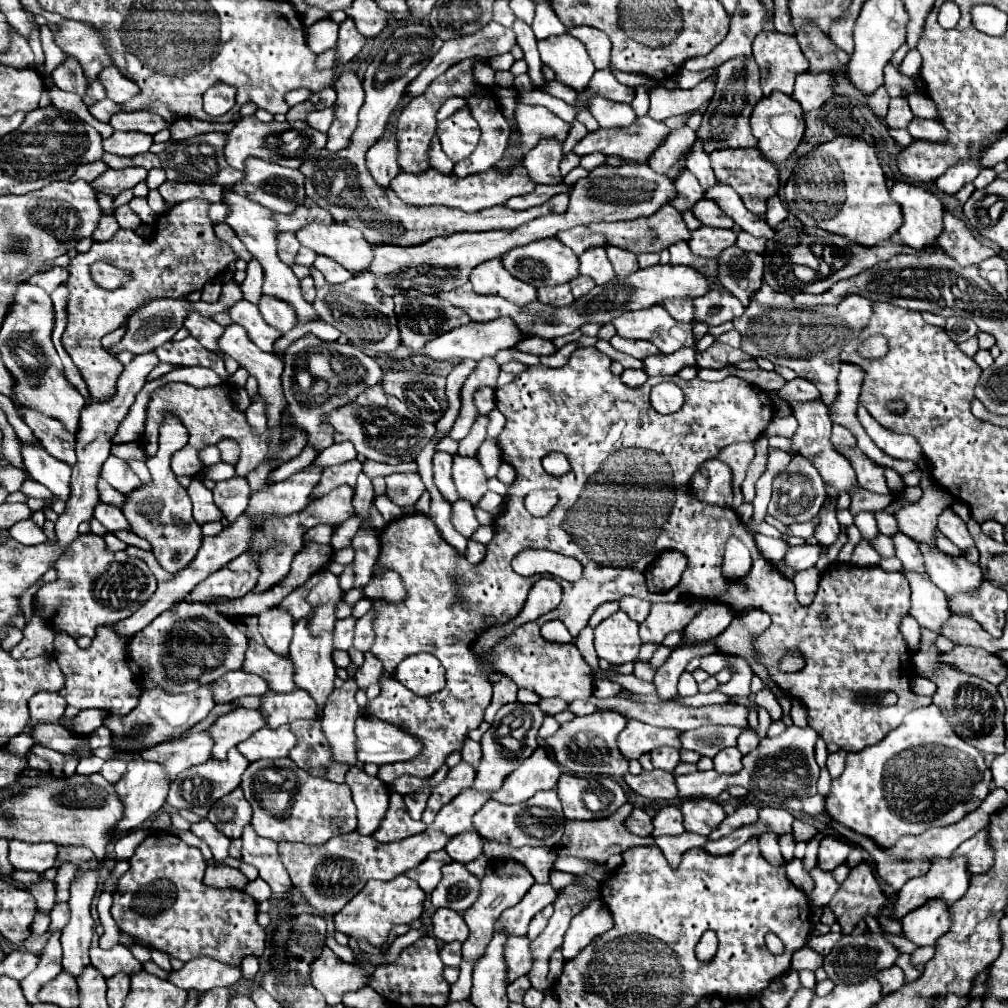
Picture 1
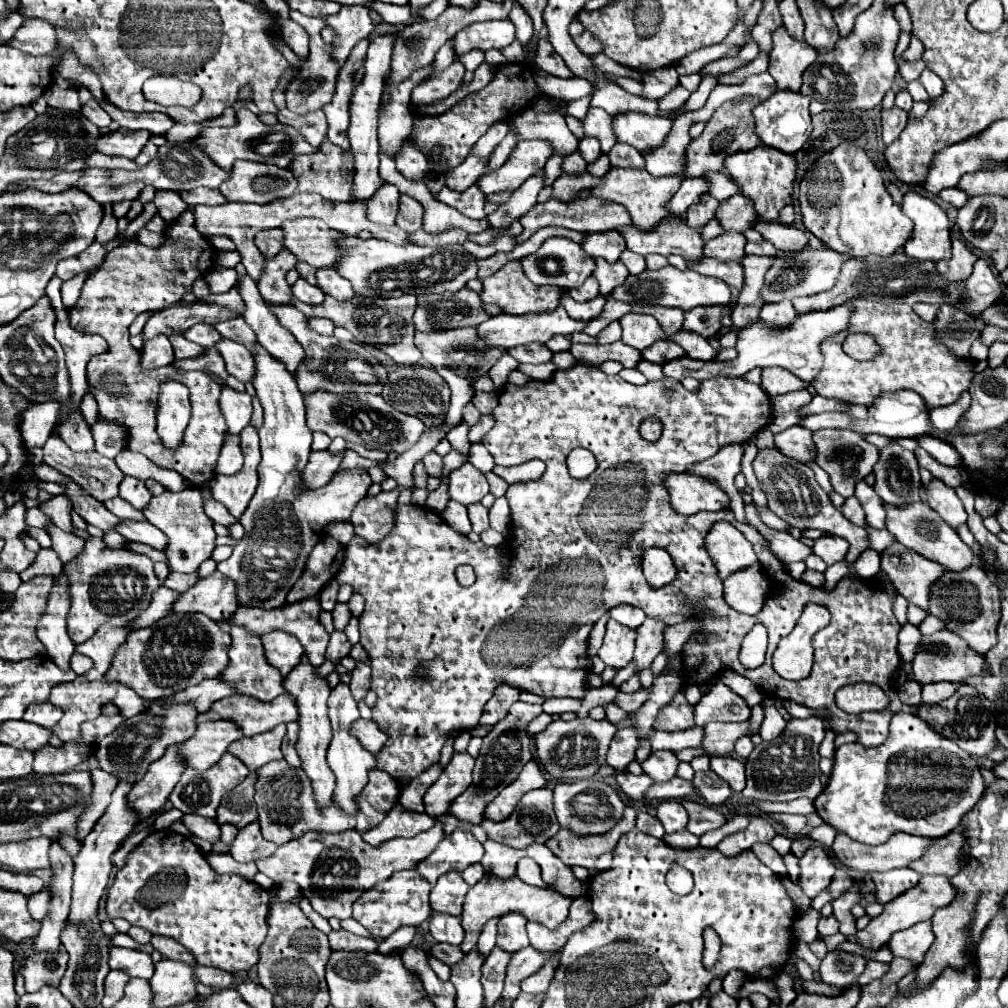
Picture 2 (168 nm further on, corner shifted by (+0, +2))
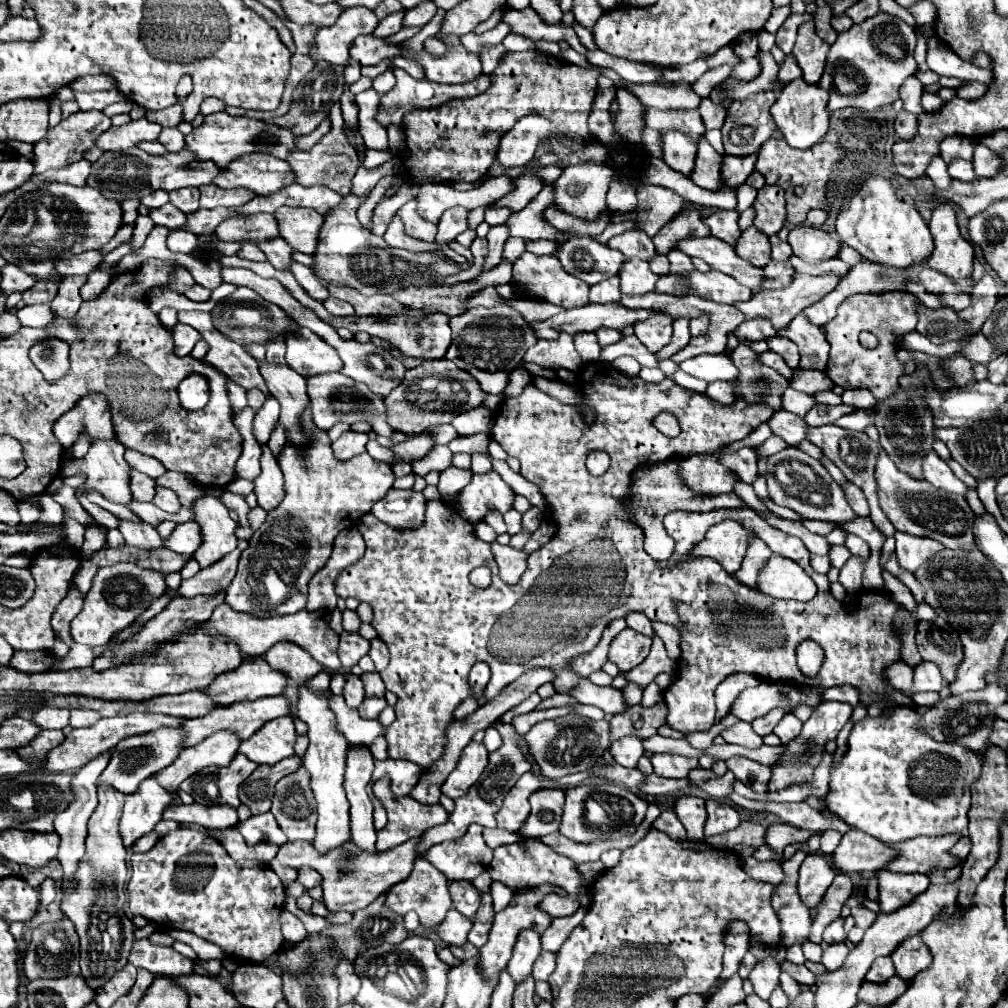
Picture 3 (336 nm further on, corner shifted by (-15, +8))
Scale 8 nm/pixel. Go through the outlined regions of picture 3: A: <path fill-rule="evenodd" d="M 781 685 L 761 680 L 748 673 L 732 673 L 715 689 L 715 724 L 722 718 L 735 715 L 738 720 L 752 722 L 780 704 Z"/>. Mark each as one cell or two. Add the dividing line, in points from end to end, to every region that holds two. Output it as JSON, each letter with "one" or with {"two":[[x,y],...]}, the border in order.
{"A":{"two":[[761,682],[743,689],[733,700],[728,709],[729,713]]}}

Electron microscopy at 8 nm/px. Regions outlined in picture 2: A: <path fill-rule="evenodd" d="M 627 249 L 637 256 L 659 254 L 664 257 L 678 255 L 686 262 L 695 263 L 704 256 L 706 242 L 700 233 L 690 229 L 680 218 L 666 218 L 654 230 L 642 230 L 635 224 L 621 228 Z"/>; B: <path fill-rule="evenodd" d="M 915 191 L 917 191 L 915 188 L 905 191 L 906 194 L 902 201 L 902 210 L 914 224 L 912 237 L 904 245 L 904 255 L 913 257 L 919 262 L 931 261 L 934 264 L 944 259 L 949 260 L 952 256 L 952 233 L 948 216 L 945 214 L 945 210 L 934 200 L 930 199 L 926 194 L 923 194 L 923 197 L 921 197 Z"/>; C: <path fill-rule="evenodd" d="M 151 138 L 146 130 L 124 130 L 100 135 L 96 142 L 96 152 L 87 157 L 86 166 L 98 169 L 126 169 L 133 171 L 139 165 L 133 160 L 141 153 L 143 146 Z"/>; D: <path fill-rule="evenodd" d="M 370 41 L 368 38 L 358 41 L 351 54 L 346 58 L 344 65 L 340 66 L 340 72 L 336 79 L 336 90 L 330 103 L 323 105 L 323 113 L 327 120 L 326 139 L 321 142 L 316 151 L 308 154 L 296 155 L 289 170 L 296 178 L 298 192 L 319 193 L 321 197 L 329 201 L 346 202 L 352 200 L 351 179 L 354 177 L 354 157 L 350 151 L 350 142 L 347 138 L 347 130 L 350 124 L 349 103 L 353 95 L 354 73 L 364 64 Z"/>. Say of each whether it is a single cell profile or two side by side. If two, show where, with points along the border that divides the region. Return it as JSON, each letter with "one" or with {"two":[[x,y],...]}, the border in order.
{"A":"one","B":"one","C":{"two":[[96,152],[114,156],[132,160]]},"D":{"two":[[326,139],[343,150],[349,151]]}}

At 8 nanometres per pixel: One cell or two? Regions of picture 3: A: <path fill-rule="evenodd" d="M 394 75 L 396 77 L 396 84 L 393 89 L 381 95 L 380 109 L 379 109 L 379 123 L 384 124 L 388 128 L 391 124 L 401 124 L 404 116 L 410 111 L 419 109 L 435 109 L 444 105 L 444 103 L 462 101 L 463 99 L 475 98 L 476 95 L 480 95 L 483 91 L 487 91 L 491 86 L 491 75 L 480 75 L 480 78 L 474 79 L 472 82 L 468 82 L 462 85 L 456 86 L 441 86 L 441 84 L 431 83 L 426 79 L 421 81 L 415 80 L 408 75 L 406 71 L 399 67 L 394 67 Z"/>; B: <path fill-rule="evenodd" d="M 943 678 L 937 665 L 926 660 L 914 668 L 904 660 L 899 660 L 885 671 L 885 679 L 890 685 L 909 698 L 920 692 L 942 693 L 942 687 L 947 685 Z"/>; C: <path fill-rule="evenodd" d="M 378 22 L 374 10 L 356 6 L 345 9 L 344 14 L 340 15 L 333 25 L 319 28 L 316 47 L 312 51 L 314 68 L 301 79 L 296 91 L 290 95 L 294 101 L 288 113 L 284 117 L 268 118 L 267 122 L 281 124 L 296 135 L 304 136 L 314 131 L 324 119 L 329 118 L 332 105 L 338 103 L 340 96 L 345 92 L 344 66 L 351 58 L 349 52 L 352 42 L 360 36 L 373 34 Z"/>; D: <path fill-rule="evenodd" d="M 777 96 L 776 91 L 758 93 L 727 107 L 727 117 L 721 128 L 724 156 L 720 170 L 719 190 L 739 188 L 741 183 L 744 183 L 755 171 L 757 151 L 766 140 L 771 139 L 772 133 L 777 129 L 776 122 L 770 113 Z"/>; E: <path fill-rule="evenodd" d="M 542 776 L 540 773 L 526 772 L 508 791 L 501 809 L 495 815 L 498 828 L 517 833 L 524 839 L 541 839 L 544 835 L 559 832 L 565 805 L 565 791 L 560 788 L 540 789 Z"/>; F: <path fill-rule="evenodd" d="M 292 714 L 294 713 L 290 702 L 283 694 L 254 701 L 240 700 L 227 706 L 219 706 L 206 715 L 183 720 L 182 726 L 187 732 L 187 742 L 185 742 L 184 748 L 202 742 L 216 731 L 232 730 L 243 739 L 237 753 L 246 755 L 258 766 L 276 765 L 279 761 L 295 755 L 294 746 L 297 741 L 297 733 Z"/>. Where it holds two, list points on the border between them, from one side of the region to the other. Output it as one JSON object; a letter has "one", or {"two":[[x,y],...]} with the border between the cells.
{"A":"one","B":{"two":[[914,668],[913,686],[910,690],[902,691]]},"C":{"two":[[315,62],[325,60],[343,66]]},"D":{"two":[[756,154],[748,154],[745,157],[737,157],[731,154],[724,155]]},"E":{"two":[[539,789],[528,798],[530,810],[517,832]]},"F":{"two":[[290,715],[278,716],[268,720],[254,734],[243,740]]}}

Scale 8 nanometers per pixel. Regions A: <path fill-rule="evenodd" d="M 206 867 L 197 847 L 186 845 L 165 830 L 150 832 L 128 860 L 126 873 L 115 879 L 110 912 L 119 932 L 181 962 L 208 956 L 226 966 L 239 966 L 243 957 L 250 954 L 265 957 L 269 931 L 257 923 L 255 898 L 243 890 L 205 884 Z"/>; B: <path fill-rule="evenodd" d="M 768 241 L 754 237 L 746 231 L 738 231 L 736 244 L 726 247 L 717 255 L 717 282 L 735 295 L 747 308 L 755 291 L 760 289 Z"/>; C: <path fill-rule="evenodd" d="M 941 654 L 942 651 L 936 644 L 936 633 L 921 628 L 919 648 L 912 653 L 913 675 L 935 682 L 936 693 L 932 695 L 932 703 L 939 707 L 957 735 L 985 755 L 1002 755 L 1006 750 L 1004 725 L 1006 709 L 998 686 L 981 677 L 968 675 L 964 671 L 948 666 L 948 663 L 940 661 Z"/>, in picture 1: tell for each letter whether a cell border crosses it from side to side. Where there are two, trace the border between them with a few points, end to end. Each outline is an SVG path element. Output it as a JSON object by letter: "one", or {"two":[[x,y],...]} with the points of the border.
{"A":"one","B":{"two":[[736,243],[743,250],[752,250],[763,254]]},"C":"one"}

